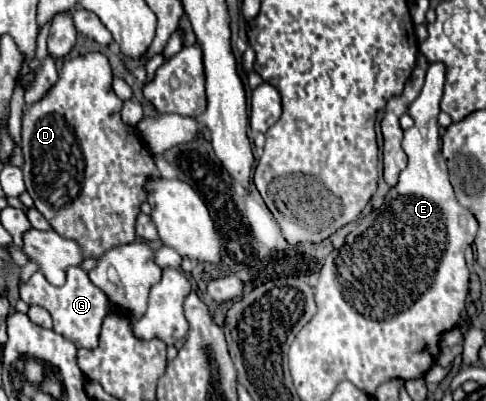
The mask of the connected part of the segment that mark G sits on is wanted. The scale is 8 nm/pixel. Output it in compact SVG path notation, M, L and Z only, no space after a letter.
M69 267L67 269L67 281L65 285L61 287L55 287L51 285L45 275L41 271L37 271L25 285L19 287L21 291L21 299L27 303L27 305L41 305L45 307L51 317L53 317L53 331L61 333L65 339L69 339L77 349L89 349L93 351L99 343L99 331L101 331L101 325L103 325L103 319L111 313L121 313L123 317L131 317L129 311L123 311L121 307L115 307L109 297L99 289L95 287L87 273L81 269L81 267Z

